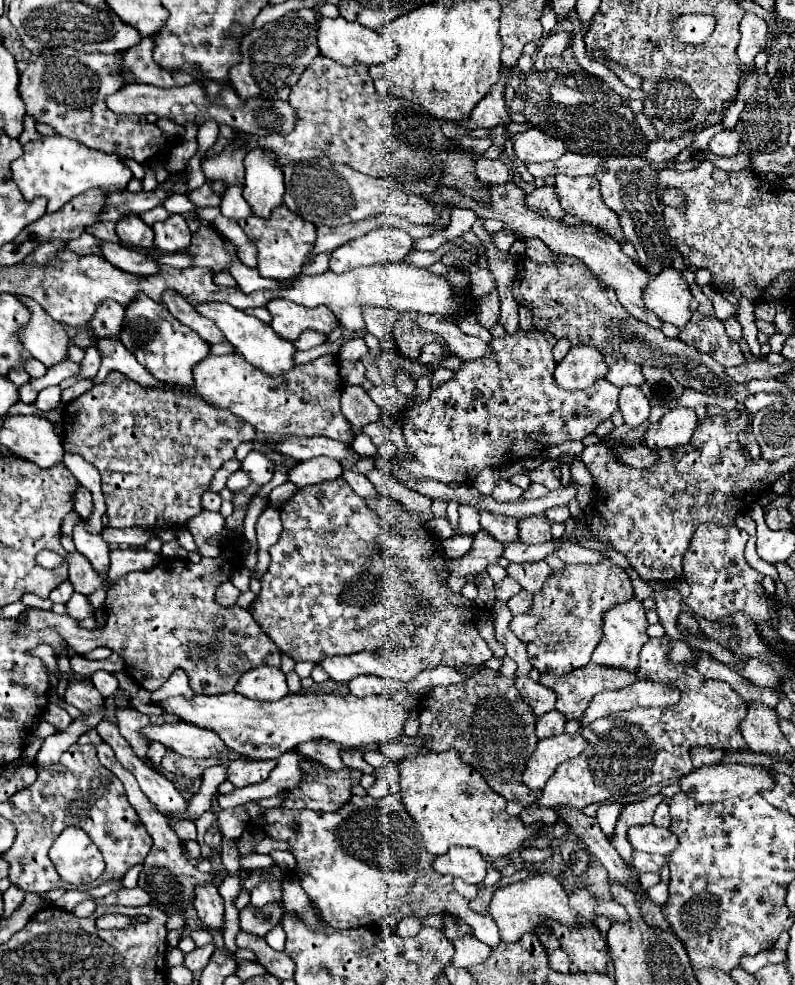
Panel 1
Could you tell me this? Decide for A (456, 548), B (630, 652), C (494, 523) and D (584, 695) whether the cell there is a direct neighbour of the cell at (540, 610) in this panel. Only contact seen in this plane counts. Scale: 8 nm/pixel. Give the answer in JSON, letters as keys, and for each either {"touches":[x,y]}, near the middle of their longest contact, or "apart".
{"A":"apart","B":{"touches":[603,622]},"C":"apart","D":{"touches":[568,671]}}

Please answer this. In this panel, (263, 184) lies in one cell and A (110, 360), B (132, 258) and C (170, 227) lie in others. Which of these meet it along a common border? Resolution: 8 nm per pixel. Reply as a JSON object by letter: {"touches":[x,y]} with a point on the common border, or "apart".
{"A":"apart","B":"apart","C":"apart"}

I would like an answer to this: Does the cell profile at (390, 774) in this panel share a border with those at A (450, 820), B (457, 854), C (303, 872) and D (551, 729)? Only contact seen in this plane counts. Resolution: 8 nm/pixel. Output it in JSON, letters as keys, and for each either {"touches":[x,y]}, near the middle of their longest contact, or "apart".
{"A":{"touches":[398,776]},"B":"apart","C":{"touches":[383,796]},"D":"apart"}

